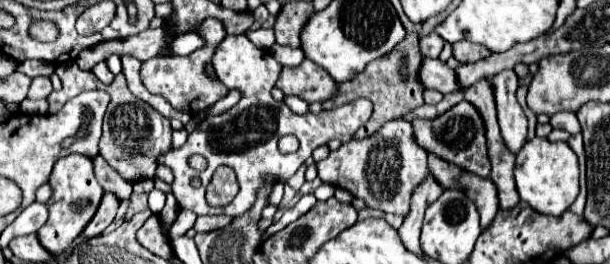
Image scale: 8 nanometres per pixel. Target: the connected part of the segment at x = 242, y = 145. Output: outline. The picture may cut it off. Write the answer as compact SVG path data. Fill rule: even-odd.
M227 35L221 41L221 45L213 55L213 68L229 90L241 91L241 101L229 111L201 121L183 147L171 149L169 153L163 153L159 157L159 163L173 169L175 175L173 195L179 207L191 209L197 215L215 215L215 213L233 215L233 217L243 215L255 203L257 191L259 187L265 185L265 179L271 177L273 183L281 183L281 181L285 183L319 145L325 145L331 139L339 139L341 143L347 143L353 137L353 133L371 117L369 99L357 99L351 101L349 105L337 107L333 111L321 111L317 115L293 113L285 103L279 103L271 97L271 89L281 71L281 65L271 57L269 51L255 47L245 35ZM285 133L295 133L299 137L299 149L295 153L289 155L279 153L277 139L283 137ZM191 155L203 155L207 159L207 169L201 173L191 169L189 165ZM219 165L229 165L237 173L237 181L239 181L239 193L225 207L213 207L205 201L205 187ZM193 177L199 177L201 181L199 187L191 185Z

